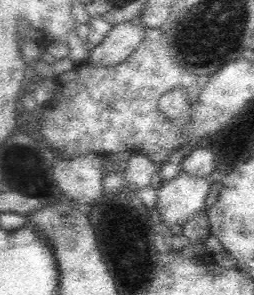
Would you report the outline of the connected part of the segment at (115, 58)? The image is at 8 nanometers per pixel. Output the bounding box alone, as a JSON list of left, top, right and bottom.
[87,22,145,67]

